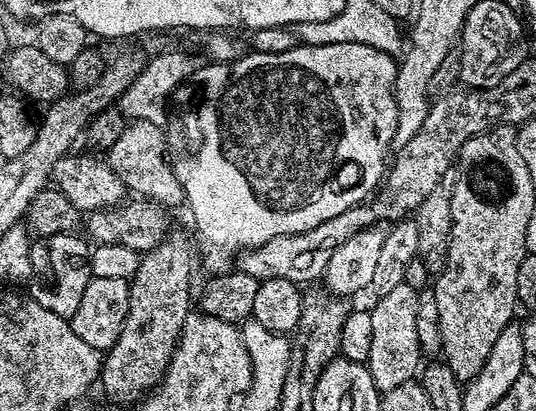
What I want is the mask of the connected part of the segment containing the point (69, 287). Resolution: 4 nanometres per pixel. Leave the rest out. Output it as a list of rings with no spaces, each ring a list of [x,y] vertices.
[[[76,232],[55,234],[33,241],[33,272],[31,281],[26,286],[27,293],[35,302],[42,304],[42,308],[50,308],[50,312],[69,320],[74,312],[78,312],[78,304],[82,304],[82,292],[86,292],[86,284],[93,279],[89,243],[78,235]]]

